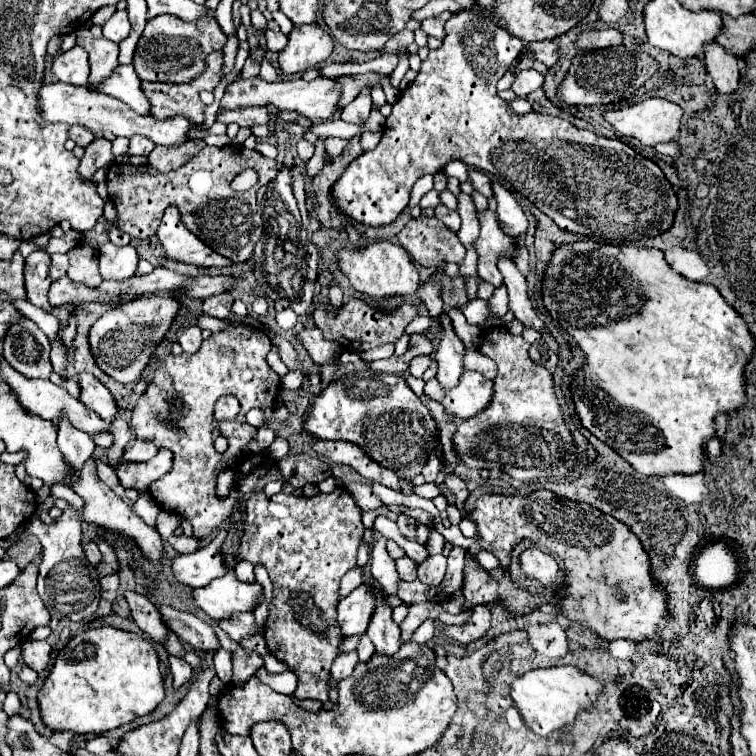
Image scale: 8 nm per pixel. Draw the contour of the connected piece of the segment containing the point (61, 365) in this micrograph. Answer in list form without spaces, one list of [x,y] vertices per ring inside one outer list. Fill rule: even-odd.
[[[59,338],[51,344],[51,364],[53,364],[53,370],[57,374],[61,374],[65,370],[65,350],[61,348],[61,340]]]

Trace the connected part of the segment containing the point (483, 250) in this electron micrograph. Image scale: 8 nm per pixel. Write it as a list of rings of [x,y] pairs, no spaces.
[[[483,210],[477,212],[479,218],[479,238],[473,242],[477,254],[479,254],[479,276],[487,282],[491,282],[493,286],[501,286],[501,272],[497,272],[497,256],[499,254],[507,254],[509,258],[513,258],[513,250],[515,250],[515,242],[513,238],[509,240],[509,236],[505,236],[505,232],[501,232],[501,226],[497,224],[495,212],[493,210]]]

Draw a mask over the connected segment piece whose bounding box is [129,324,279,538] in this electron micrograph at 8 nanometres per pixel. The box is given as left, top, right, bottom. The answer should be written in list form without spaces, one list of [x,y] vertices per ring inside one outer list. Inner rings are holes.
[[[231,324],[203,340],[195,354],[165,356],[155,370],[149,388],[133,408],[129,424],[135,438],[149,440],[157,448],[173,452],[173,470],[155,480],[149,486],[149,494],[163,510],[183,516],[193,526],[195,538],[209,536],[231,516],[235,504],[241,500],[239,490],[231,490],[225,500],[215,496],[215,464],[227,462],[229,466],[237,466],[241,462],[241,448],[249,444],[257,432],[257,428],[245,422],[245,414],[251,408],[273,408],[273,400],[279,392],[279,376],[267,366],[265,356],[269,350],[271,342],[267,334],[253,330],[247,324]],[[225,394],[233,394],[239,400],[241,410],[233,418],[233,442],[229,450],[217,454],[211,434],[213,406]]]

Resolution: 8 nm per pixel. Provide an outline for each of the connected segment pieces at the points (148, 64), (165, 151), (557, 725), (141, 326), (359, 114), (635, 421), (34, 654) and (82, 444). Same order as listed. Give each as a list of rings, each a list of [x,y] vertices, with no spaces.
[[[169,14],[155,16],[147,20],[147,26],[137,42],[133,54],[133,68],[139,80],[179,84],[185,80],[193,80],[197,74],[201,74],[205,68],[205,58],[215,50],[223,50],[225,42],[227,36],[219,28],[217,20],[213,20],[211,16],[205,16],[197,22],[185,22]]]
[[[189,140],[181,148],[155,148],[149,154],[149,164],[153,164],[159,172],[171,172],[187,164],[203,148],[205,148],[203,140]]]
[[[553,666],[553,668],[537,668],[529,670],[523,676],[511,682],[511,700],[519,708],[519,714],[525,726],[537,736],[547,736],[555,730],[561,730],[567,724],[573,724],[575,716],[581,710],[587,710],[597,700],[601,692],[601,682],[581,672],[575,666]]]
[[[139,296],[109,310],[103,318],[95,322],[89,332],[89,344],[97,366],[123,384],[135,384],[141,378],[141,370],[147,366],[155,346],[163,340],[165,332],[173,324],[179,310],[177,296]]]
[[[363,88],[357,94],[357,98],[341,110],[341,120],[363,124],[369,118],[369,112],[371,112],[371,94],[369,94],[369,88]]]
[[[581,240],[581,242],[567,242],[553,250],[551,262],[545,268],[543,282],[541,282],[541,296],[543,306],[551,314],[555,322],[561,324],[561,328],[573,336],[577,346],[585,354],[585,364],[581,366],[581,372],[587,380],[593,384],[583,384],[581,380],[571,382],[571,394],[575,402],[575,412],[583,428],[587,428],[593,436],[597,436],[601,442],[605,442],[609,448],[613,448],[619,456],[623,456],[639,474],[645,476],[661,476],[661,474],[695,474],[703,472],[703,440],[715,436],[713,418],[717,412],[733,412],[737,406],[741,406],[741,396],[745,380],[741,380],[741,368],[745,368],[745,360],[749,360],[753,352],[753,336],[749,336],[749,330],[745,328],[745,320],[737,316],[729,304],[725,304],[725,298],[719,294],[719,290],[711,284],[693,282],[677,274],[663,258],[663,252],[657,248],[637,248],[637,246],[621,246],[621,244],[601,244],[593,240]]]
[[[25,640],[21,644],[21,654],[23,654],[23,662],[41,672],[49,666],[49,654],[51,654],[51,646],[45,640]]]
[[[65,420],[59,422],[59,436],[57,436],[57,446],[63,454],[65,464],[71,468],[71,472],[81,474],[81,468],[87,458],[93,456],[95,444],[89,434],[73,428],[71,424],[65,424]]]

